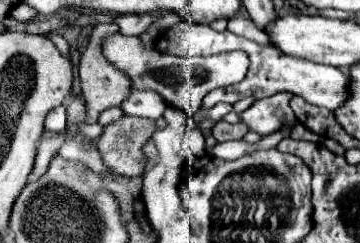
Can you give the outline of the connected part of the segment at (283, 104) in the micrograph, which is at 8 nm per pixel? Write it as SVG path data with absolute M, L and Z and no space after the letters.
M281 92L281 94L269 96L269 98L255 100L251 104L251 108L241 112L241 118L251 130L255 130L261 136L279 132L285 126L295 122L295 114L289 108L289 98L291 98L291 94Z

